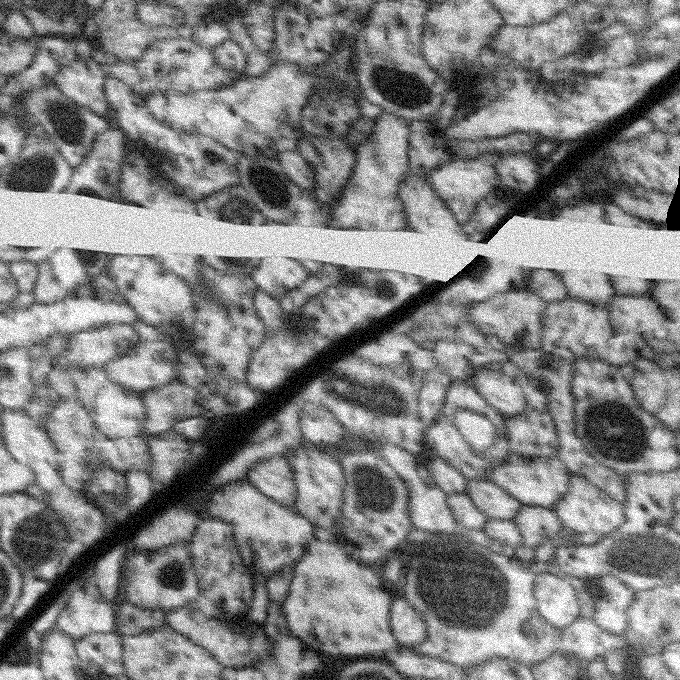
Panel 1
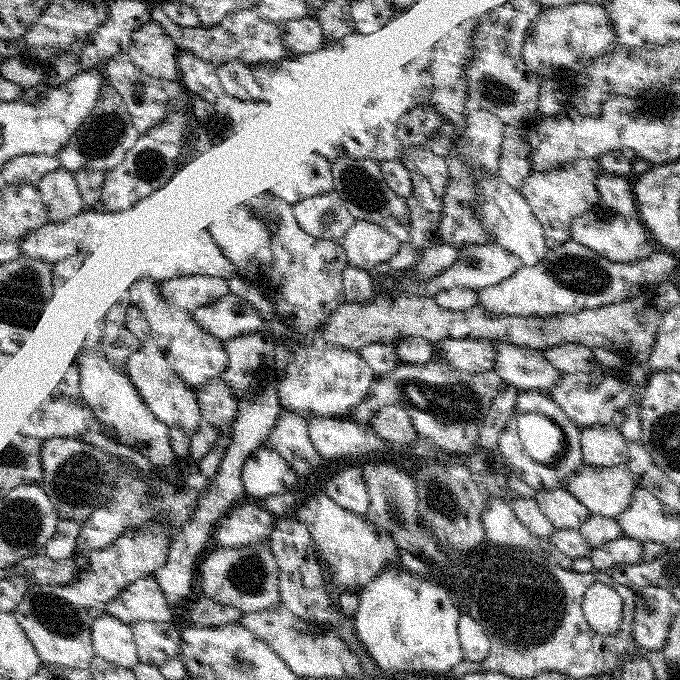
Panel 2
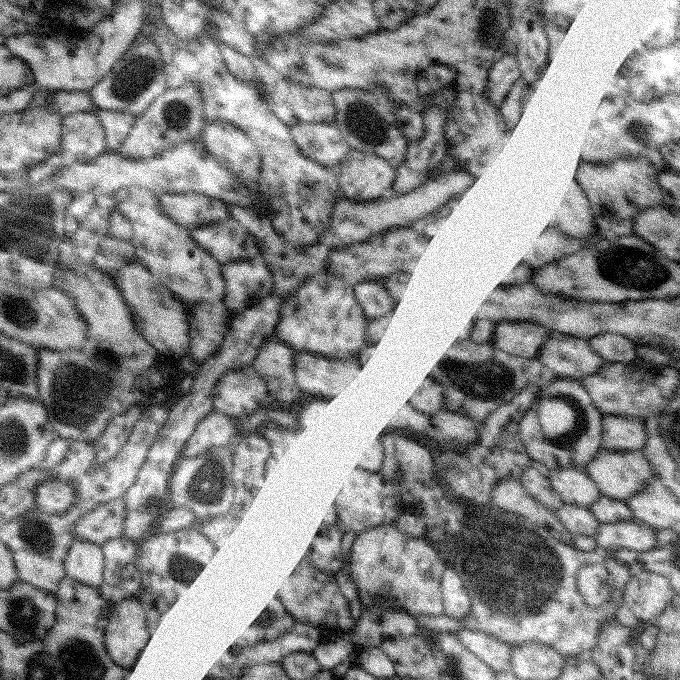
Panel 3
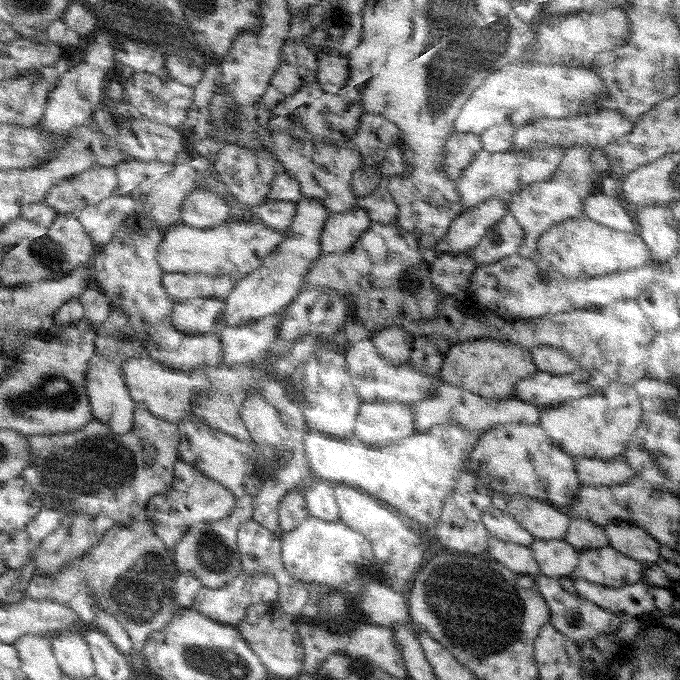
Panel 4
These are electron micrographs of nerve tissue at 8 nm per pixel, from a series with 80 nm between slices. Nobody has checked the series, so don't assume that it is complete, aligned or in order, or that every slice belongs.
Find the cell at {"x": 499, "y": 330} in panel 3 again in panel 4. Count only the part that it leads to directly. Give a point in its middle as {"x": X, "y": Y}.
{"x": 487, "y": 368}

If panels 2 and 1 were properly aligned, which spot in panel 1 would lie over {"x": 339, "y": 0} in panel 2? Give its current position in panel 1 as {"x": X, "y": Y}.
{"x": 265, "y": 23}

